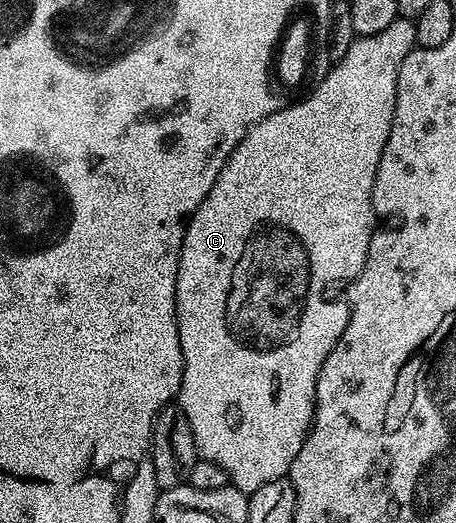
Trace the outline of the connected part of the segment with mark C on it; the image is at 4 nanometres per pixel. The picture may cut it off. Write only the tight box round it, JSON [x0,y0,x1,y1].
[175,17,416,497]

